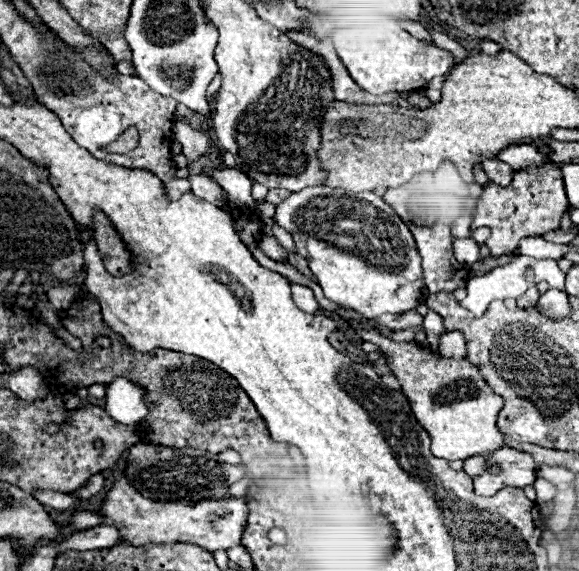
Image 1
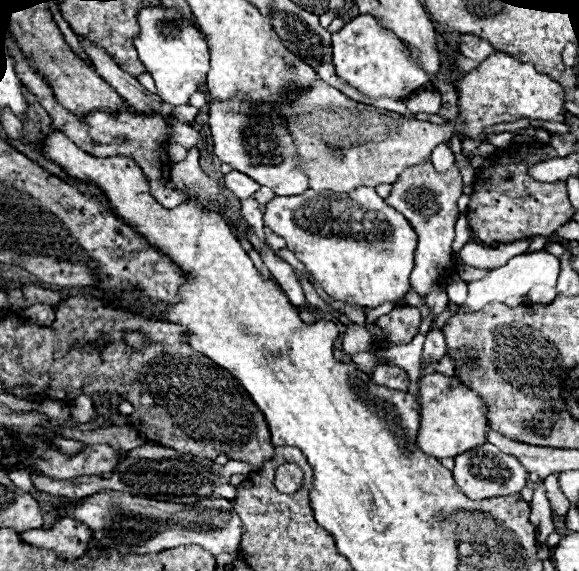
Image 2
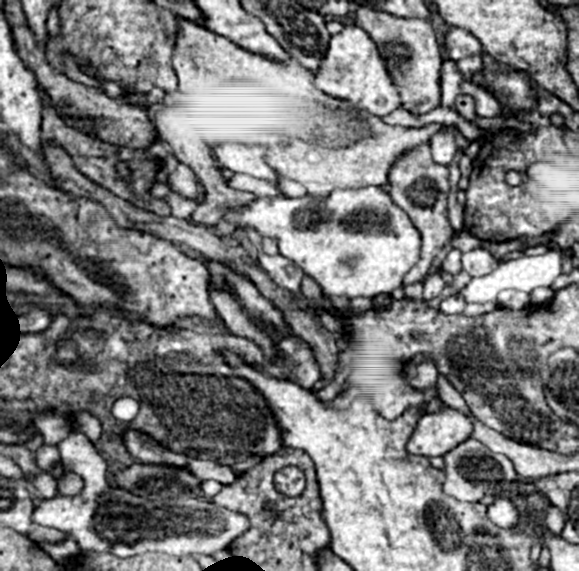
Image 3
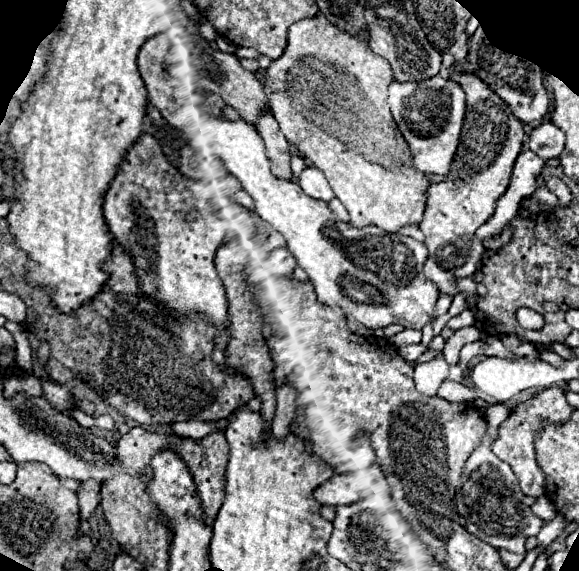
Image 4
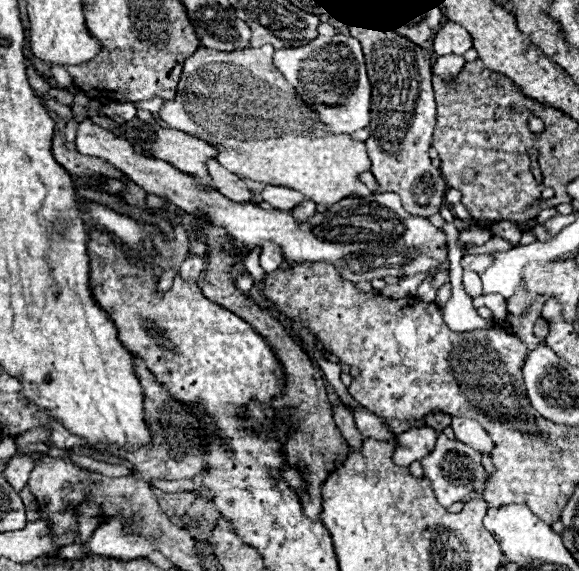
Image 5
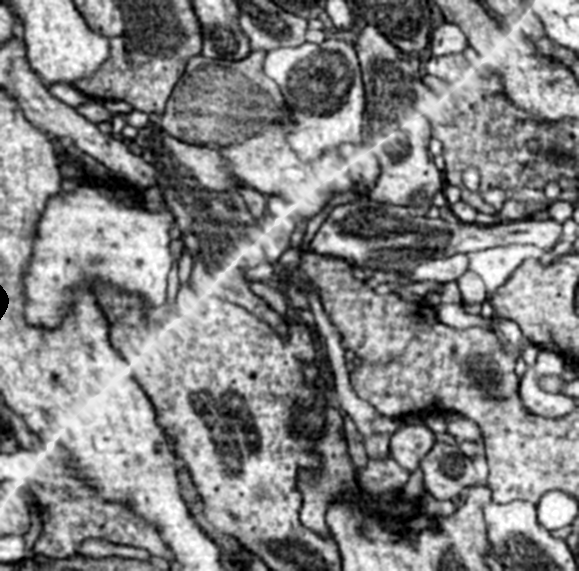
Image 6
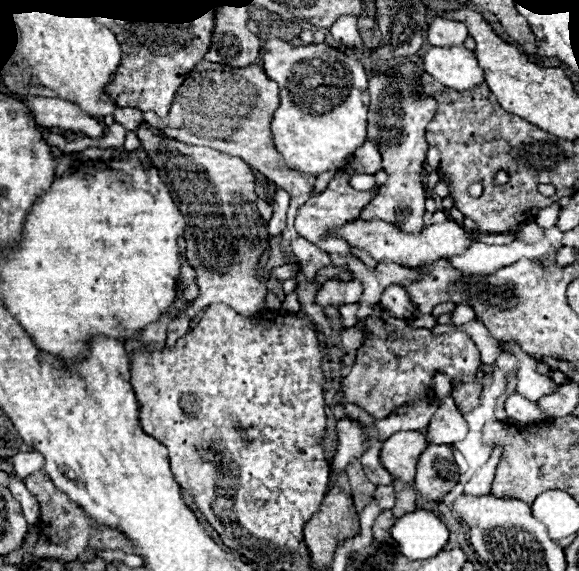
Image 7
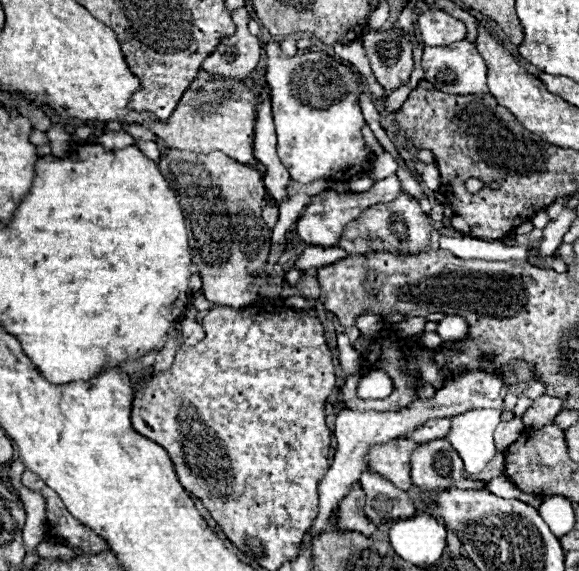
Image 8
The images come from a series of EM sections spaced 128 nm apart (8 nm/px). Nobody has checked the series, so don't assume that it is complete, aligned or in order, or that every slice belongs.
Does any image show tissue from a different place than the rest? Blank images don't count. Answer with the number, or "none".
none

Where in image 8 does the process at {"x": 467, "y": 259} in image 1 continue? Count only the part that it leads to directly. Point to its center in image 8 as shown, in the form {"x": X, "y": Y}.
{"x": 453, "y": 328}

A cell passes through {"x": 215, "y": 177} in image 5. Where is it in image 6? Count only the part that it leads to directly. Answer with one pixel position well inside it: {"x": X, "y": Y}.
{"x": 256, "y": 203}

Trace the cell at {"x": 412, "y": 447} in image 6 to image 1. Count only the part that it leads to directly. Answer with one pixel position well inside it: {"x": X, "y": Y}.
{"x": 449, "y": 397}

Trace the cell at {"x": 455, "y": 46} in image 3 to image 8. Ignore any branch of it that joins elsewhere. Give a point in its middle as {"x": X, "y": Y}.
{"x": 437, "y": 29}

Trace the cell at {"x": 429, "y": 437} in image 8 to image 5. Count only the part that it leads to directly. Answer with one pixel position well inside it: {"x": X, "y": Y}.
{"x": 466, "y": 430}

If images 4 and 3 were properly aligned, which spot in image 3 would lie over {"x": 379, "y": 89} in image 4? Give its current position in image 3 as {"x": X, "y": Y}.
{"x": 282, "y": 73}

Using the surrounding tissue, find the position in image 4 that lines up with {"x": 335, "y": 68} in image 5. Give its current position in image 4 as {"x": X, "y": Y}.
{"x": 428, "y": 109}

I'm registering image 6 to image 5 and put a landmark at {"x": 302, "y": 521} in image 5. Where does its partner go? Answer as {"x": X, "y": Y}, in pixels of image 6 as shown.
{"x": 305, "y": 518}

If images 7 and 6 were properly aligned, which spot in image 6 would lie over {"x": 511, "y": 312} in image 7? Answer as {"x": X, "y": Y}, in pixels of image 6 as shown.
{"x": 514, "y": 309}

